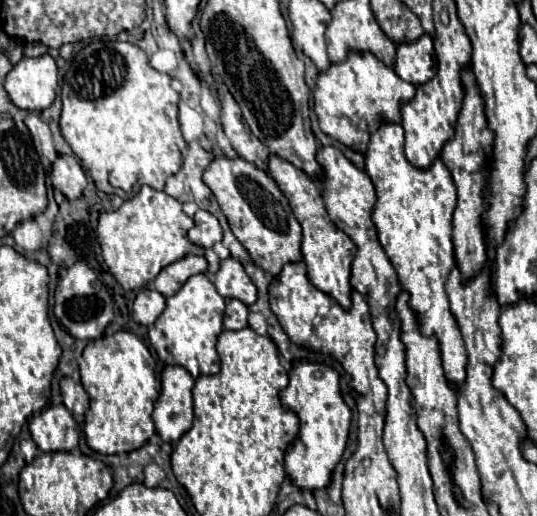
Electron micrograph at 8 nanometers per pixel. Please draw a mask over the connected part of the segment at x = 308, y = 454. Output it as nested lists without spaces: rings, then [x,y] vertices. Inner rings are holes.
[[[300,362],[292,368],[290,382],[282,390],[280,398],[284,408],[300,418],[298,438],[294,440],[292,448],[286,452],[284,458],[286,474],[300,490],[322,490],[330,484],[330,476],[342,458],[352,418],[350,408],[340,396],[338,372],[328,368],[326,364]]]

